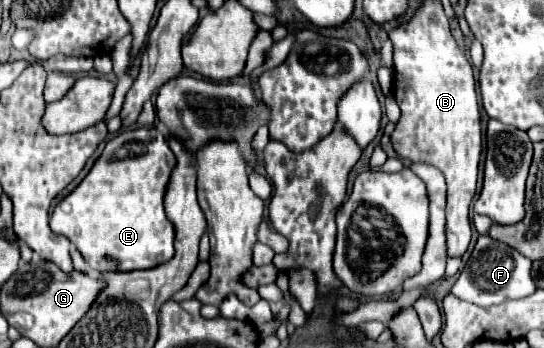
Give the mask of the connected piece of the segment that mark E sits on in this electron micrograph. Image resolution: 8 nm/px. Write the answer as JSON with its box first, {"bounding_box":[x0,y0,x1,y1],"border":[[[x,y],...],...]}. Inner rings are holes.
{"bounding_box":[51,126,175,272],"border":[[[155,126],[119,132],[83,182],[55,206],[51,230],[69,238],[89,266],[101,272],[141,270],[169,260],[175,228],[165,216],[163,196],[175,164],[175,154]]]}

